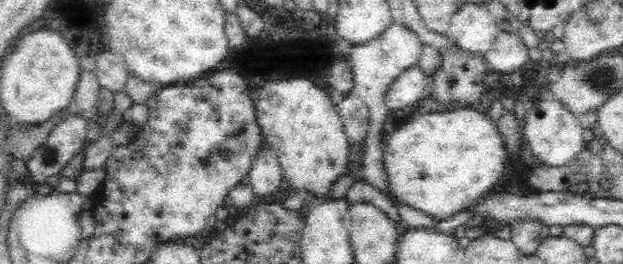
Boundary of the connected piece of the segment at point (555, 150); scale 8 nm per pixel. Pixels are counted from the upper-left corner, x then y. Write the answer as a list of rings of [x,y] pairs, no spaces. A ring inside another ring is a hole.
[[[544,100],[536,102],[529,107],[525,114],[525,136],[528,140],[528,152],[535,153],[549,167],[563,167],[571,165],[578,160],[580,154],[584,152],[584,129],[579,121],[570,112],[560,108],[558,103]]]

